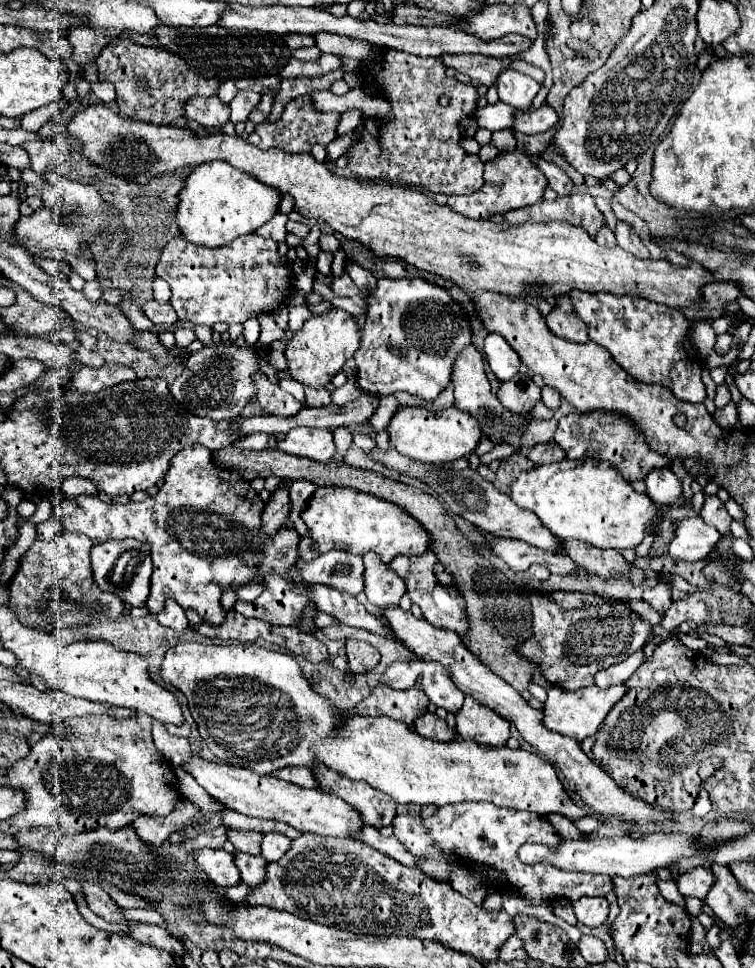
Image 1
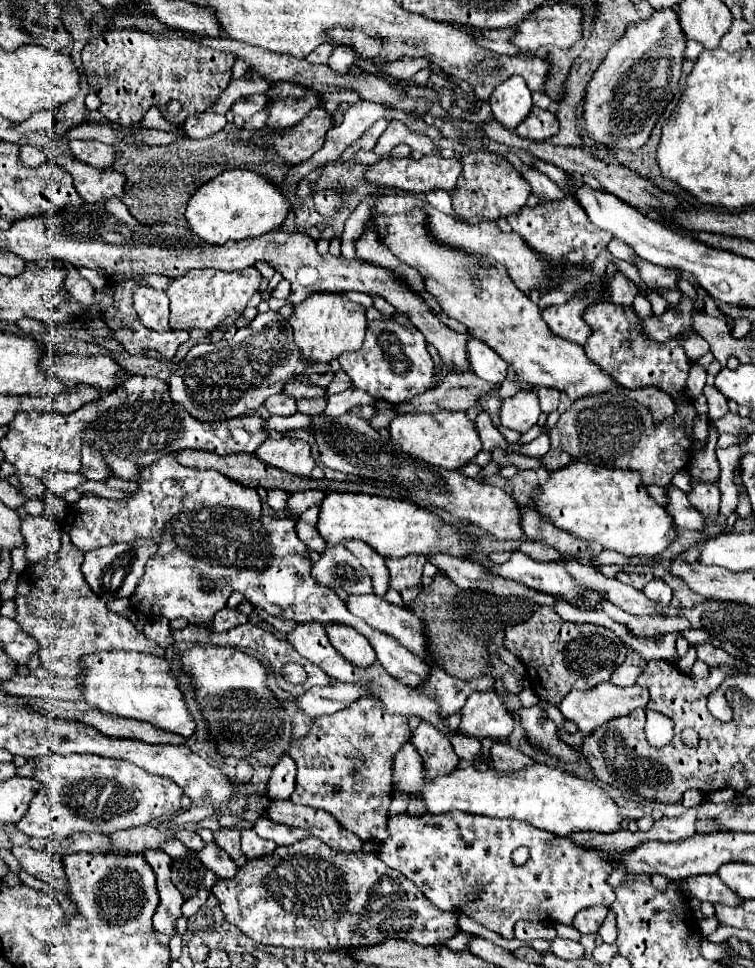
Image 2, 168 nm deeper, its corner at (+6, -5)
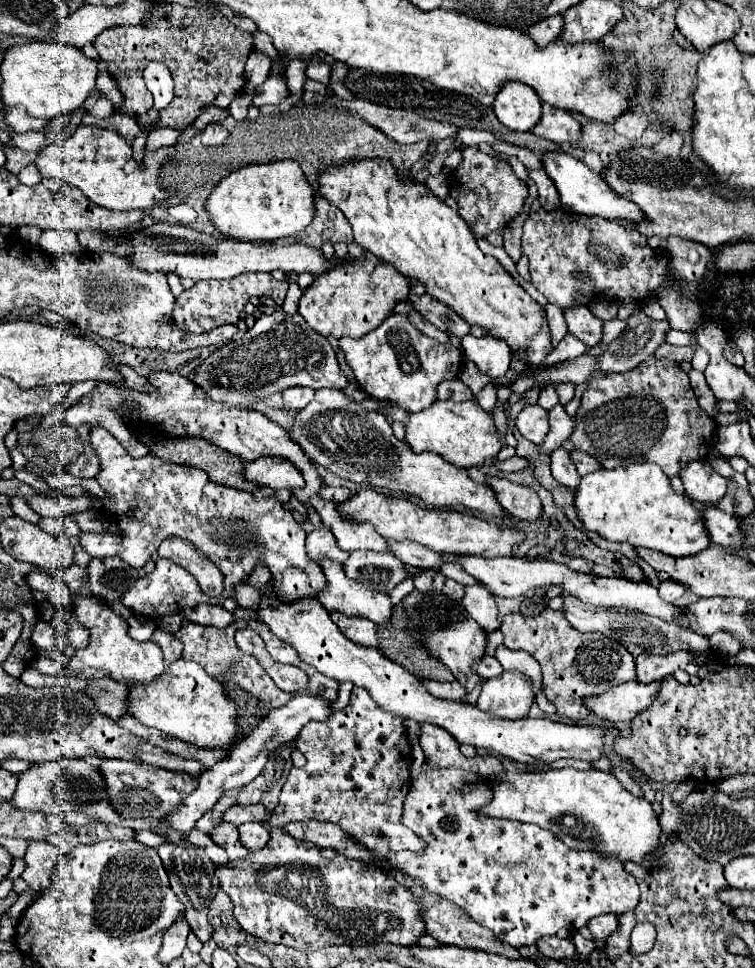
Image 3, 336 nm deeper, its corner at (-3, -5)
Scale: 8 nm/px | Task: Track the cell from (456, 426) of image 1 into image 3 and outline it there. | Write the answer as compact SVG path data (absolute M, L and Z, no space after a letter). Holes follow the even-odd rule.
M436 400L430 408L410 414L406 424L406 442L414 452L436 452L446 458L446 462L452 462L460 468L482 466L488 458L494 460L504 446L492 416L474 400L460 404L452 400Z

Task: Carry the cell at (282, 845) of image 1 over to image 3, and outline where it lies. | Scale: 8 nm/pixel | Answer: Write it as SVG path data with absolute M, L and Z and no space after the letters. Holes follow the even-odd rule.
M246 822L238 826L238 830L240 830L240 842L252 852L262 850L262 846L266 846L266 842L270 840L266 826L260 822Z

